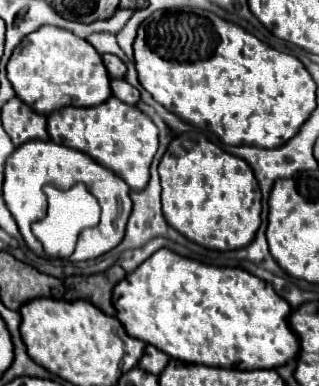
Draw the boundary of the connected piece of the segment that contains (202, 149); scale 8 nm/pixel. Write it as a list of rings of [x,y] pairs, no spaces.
[[[182,133],[172,139],[158,173],[162,179],[162,213],[190,241],[216,251],[242,249],[260,227],[262,199],[256,177],[244,159],[228,155],[204,133]]]

